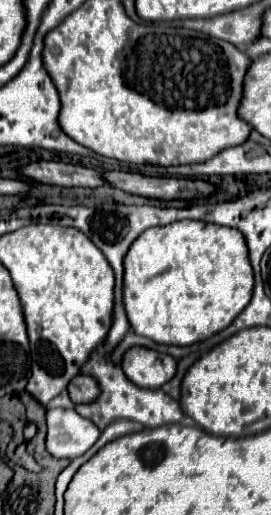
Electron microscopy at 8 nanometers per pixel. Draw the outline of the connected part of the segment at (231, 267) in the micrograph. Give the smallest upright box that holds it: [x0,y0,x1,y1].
[124,220,254,346]

